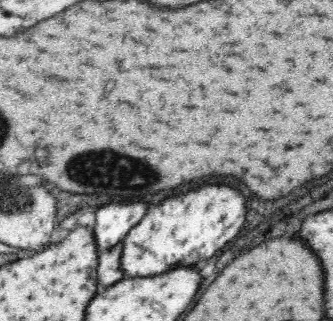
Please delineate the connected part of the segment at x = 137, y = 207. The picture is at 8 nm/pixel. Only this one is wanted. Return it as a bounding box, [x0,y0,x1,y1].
[93,204,148,252]

